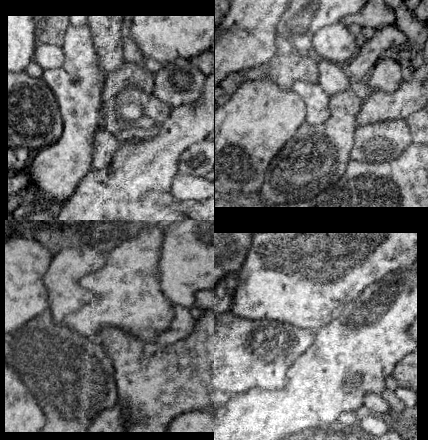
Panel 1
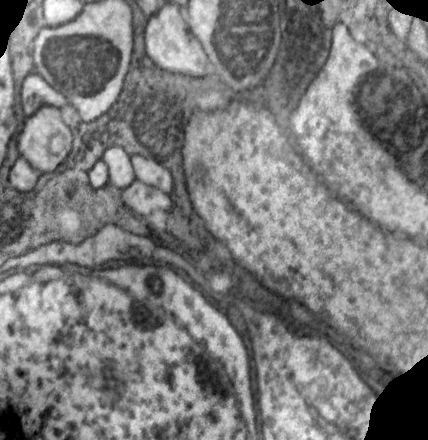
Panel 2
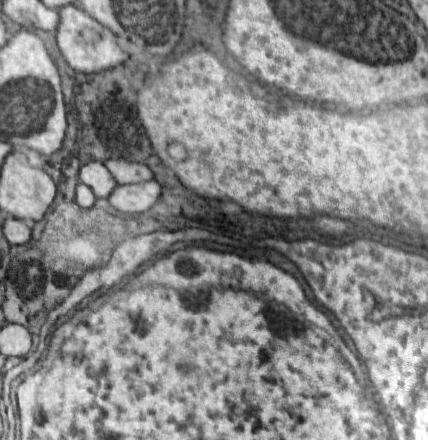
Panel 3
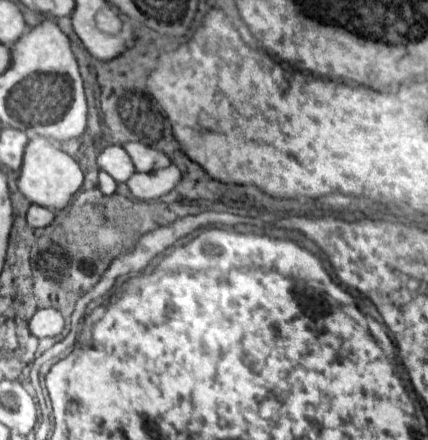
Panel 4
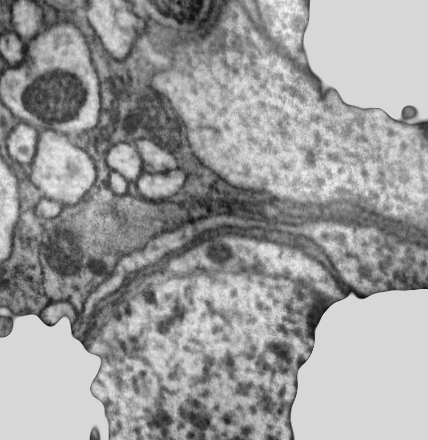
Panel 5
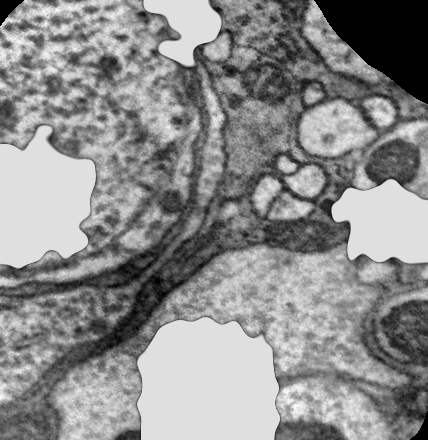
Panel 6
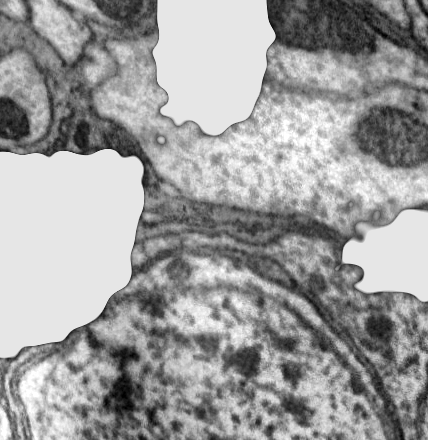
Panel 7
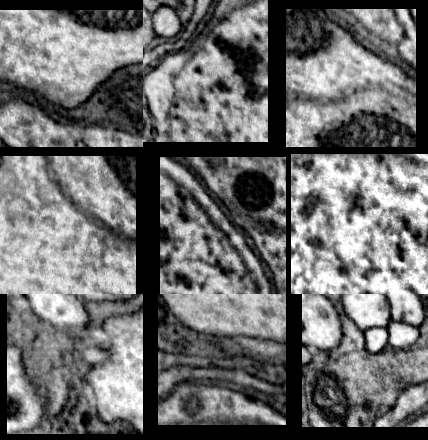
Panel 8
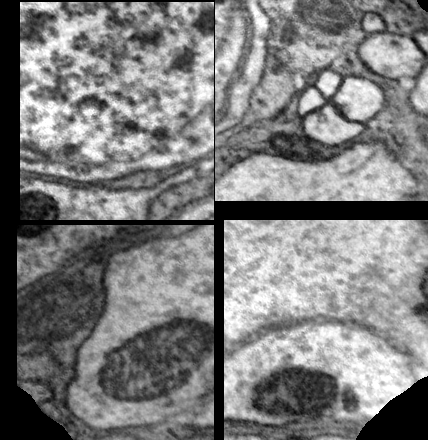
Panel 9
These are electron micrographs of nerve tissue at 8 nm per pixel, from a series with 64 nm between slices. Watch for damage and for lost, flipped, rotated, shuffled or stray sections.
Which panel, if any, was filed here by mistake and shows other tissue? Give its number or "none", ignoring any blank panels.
1

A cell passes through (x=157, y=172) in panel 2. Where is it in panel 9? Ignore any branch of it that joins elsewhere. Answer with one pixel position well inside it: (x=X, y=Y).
(x=326, y=125)

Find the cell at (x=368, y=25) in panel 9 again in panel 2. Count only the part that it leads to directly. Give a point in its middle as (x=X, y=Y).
(x=23, y=177)

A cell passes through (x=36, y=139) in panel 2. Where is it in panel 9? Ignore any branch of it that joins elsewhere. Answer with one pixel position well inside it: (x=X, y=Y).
(x=391, y=56)

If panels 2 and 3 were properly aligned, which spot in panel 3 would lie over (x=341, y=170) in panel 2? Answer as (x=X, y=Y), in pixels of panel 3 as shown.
(x=301, y=80)

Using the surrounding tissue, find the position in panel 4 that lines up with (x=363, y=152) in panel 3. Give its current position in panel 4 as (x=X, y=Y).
(x=387, y=131)

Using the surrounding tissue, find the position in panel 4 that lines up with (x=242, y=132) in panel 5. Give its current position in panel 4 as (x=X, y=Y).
(x=226, y=129)

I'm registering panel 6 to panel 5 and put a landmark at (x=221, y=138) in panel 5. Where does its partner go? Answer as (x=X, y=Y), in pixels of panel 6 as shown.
(x=260, y=276)

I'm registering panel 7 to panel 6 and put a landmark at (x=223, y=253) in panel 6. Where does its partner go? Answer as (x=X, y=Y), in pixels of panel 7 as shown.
(x=187, y=195)

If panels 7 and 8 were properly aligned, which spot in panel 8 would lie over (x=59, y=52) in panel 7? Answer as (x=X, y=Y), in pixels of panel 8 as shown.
(x=65, y=339)

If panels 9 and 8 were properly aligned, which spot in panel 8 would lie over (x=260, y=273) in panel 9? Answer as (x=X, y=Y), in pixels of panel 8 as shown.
(x=91, y=280)

